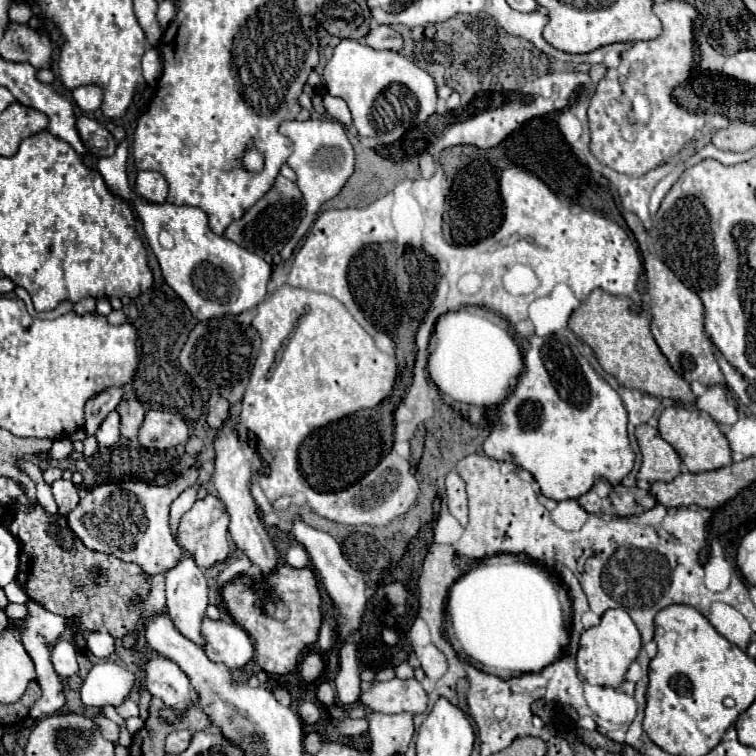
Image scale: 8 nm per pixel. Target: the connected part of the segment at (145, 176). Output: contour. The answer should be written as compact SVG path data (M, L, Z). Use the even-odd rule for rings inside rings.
M139 171L135 189L149 203L165 203L167 201L167 181L161 177L161 173Z

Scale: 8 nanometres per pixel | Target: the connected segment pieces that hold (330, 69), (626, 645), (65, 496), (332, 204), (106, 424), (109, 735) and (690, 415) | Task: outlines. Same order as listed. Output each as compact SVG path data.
M341 39L323 71L329 95L341 97L353 115L353 127L361 137L393 143L409 129L421 125L435 113L437 85L415 61L397 51L377 51L355 39Z
M609 609L601 615L601 623L581 633L577 667L583 679L591 685L619 687L625 679L625 671L637 659L641 649L641 635L625 609Z
M59 479L51 485L51 489L53 489L53 497L57 501L57 507L59 507L61 515L67 515L71 509L77 507L79 495L77 495L77 487L71 481Z
M351 135L351 143L355 147L355 155L357 155L357 165L355 165L355 173L349 177L349 181L345 183L345 187L341 189L341 193L337 197L333 197L331 201L327 201L323 205L323 209L343 209L343 207L365 207L367 201L373 201L381 195L385 195L387 191L391 191L401 179L415 179L419 169L417 165L409 165L409 163L393 163L381 155L377 155L373 149L367 149L359 143L359 139L355 139Z
M111 411L105 421L99 425L99 431L95 433L99 445L113 445L119 439L119 413Z
M95 717L97 725L101 725L101 731L103 731L103 737L109 739L111 743L117 743L119 741L119 725L109 721L107 717Z
M671 405L671 407L663 409L663 413L659 417L659 433L679 453L681 461L687 465L687 469L691 473L711 471L711 469L719 469L719 467L733 463L731 461L731 447L729 447L725 433L721 433L719 425L705 411L699 411L695 407Z

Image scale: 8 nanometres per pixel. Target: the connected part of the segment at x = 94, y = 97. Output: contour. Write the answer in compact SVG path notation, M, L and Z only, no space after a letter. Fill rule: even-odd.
M89 83L89 85L81 85L77 89L73 89L73 99L75 103L87 111L87 113L93 113L101 107L103 103L103 87L97 85L97 83Z

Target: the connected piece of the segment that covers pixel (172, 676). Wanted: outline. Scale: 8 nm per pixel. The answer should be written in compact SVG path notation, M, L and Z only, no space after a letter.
M139 649L137 653L145 661L143 671L145 671L147 691L153 697L161 697L167 707L185 709L191 701L189 699L189 677L181 671L181 667L175 661L151 649Z

